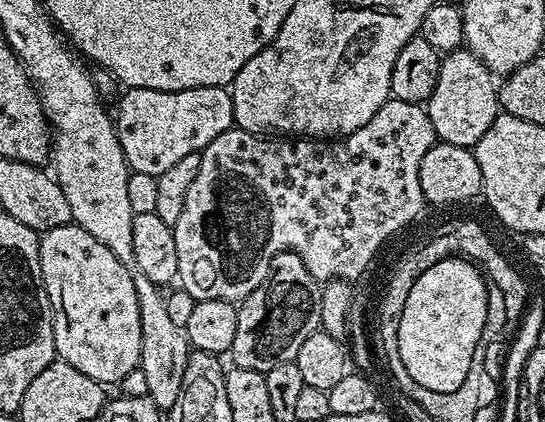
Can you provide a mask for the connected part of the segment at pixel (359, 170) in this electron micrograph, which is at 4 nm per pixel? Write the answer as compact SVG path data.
M393 97L387 99L386 103L380 105L378 112L363 127L351 133L348 151L354 155L354 159L336 159L336 153L330 153L330 161L328 163L320 161L320 169L316 169L316 173L310 171L304 179L294 179L292 183L276 183L280 177L270 179L270 181L260 181L258 165L256 165L258 163L256 149L258 147L252 141L254 134L253 131L231 129L220 133L220 137L213 139L200 152L202 157L200 169L196 173L196 181L192 181L192 185L188 189L188 197L184 201L184 213L180 213L180 221L176 221L172 225L176 241L176 257L178 258L177 282L180 284L181 290L188 292L194 299L198 295L242 295L242 291L248 292L249 295L252 294L257 288L254 283L260 286L266 280L262 276L262 271L270 274L270 263L281 251L295 251L300 257L300 261L304 261L308 273L312 273L312 277L317 279L319 284L325 285L330 280L355 281L354 279L360 278L365 273L366 266L373 261L374 254L385 245L386 238L396 234L401 227L408 226L422 211L424 198L420 183L421 162L424 161L425 154L428 153L430 147L436 143L436 136L430 115L421 103L409 103Z

